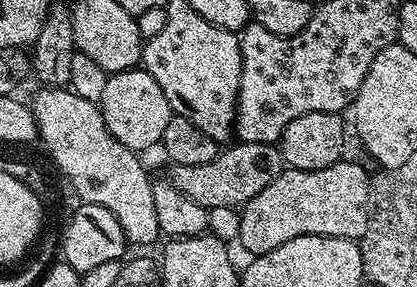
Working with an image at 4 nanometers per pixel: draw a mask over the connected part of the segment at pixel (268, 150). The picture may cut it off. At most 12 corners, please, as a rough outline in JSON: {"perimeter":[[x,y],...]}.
{"perimeter":[[237,141],[173,165],[207,210],[243,208],[285,168],[279,145]]}

